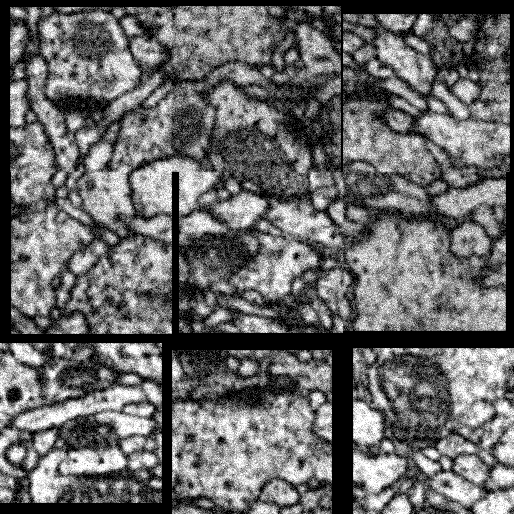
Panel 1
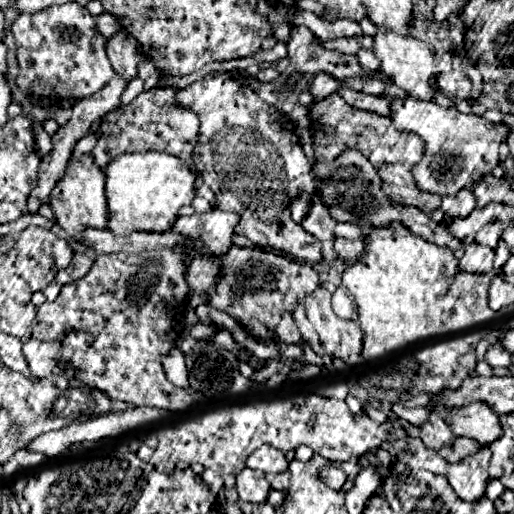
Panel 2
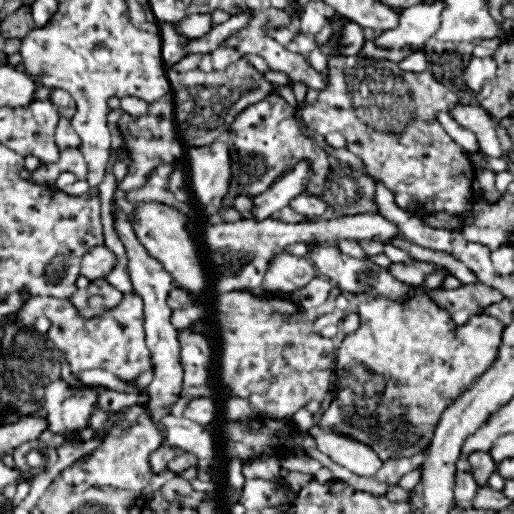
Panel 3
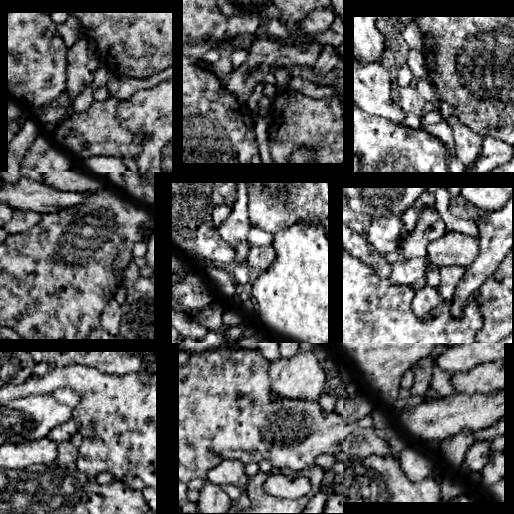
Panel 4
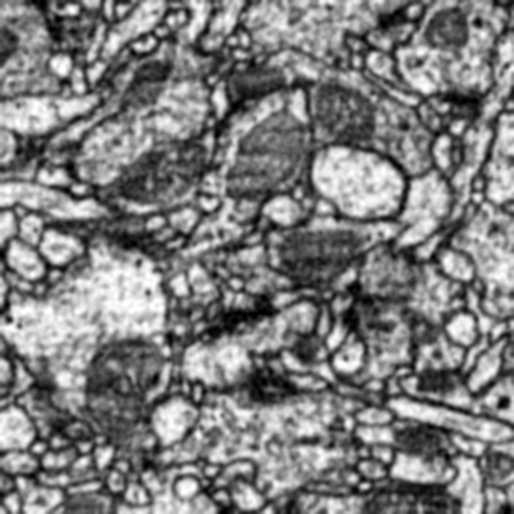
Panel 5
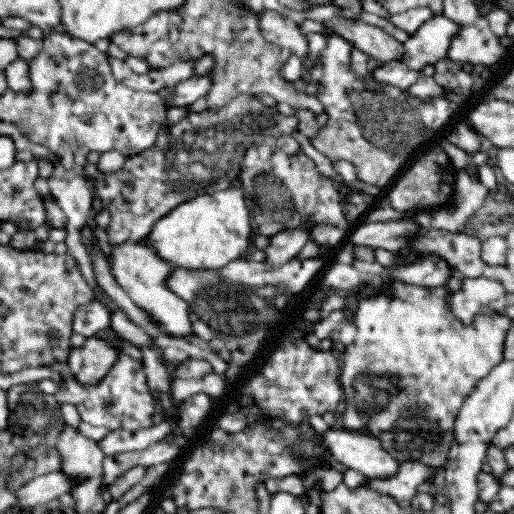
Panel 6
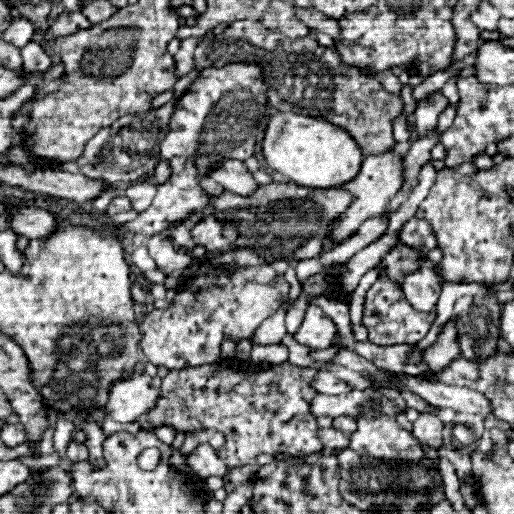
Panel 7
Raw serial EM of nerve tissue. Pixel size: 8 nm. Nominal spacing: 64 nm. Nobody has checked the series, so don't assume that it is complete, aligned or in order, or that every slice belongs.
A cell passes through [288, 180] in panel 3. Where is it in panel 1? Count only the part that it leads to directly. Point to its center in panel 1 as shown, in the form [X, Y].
[240, 214]

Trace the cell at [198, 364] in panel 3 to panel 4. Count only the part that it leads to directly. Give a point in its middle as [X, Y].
[112, 314]

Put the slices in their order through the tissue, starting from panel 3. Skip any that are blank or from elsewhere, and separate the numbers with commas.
3, 6, 7, 5, 1, 2, 4

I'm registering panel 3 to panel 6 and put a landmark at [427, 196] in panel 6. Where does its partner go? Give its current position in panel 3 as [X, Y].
[439, 197]

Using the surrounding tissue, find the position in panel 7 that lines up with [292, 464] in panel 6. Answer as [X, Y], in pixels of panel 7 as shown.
[194, 414]

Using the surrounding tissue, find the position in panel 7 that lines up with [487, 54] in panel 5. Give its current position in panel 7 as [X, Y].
[445, 21]

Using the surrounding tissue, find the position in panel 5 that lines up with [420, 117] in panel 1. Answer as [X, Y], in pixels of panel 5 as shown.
[105, 95]

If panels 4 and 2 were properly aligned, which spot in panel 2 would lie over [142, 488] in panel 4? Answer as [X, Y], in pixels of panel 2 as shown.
[201, 473]

